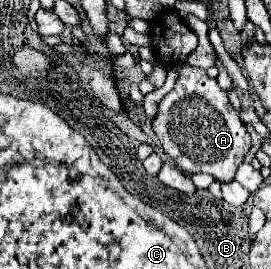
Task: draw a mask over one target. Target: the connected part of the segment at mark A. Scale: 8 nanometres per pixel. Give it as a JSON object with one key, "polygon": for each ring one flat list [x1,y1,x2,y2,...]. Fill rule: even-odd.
{"polygon":[[191,65,179,67,179,79,173,91,169,91,159,103,153,131,179,169,187,173,209,173,219,183,233,181,237,167,251,149,249,133,239,119,239,113,231,107,225,91,215,79,207,77,205,69]]}

